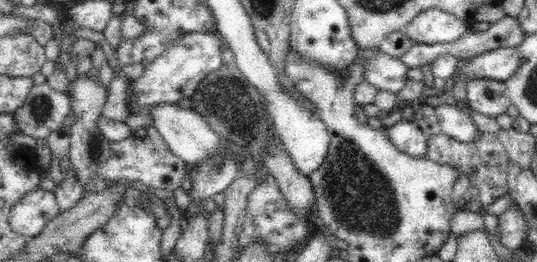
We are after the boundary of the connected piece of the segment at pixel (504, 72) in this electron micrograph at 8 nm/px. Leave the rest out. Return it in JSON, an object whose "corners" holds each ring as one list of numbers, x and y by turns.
{"corners":[[518,46,499,47,473,56,460,78,465,81,465,76,489,77,505,82,519,66,521,51]]}

